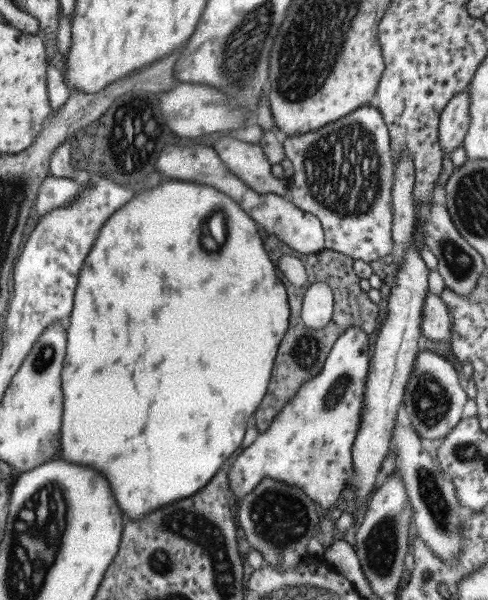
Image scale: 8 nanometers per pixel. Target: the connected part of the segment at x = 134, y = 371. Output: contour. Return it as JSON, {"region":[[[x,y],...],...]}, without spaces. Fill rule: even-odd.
{"region":[[[167,178],[154,187],[148,186],[148,190],[136,194],[108,217],[82,266],[80,282],[76,288],[76,308],[72,310],[68,324],[66,354],[61,372],[64,399],[60,428],[61,450],[58,456],[72,463],[82,462],[94,466],[102,475],[106,474],[112,484],[112,493],[122,509],[122,516],[126,514],[129,520],[138,520],[168,502],[192,496],[204,488],[220,470],[224,460],[230,458],[241,446],[248,420],[267,394],[280,342],[290,324],[291,311],[286,282],[266,253],[256,223],[240,207],[240,203],[216,187],[208,183]],[[204,228],[208,228],[213,237],[204,237],[208,238],[205,241],[208,249],[214,247],[216,250],[216,242],[224,243],[218,252],[208,252],[206,248],[202,248],[200,240]]]}

